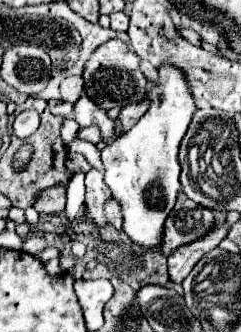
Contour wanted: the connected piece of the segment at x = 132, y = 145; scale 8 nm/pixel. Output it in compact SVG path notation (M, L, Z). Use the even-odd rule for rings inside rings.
M168 65L160 69L160 81L154 85L154 91L150 91L150 99L150 111L144 113L128 133L102 149L104 181L122 207L124 233L142 249L156 249L162 245L164 221L174 209L180 191L178 145L196 111L184 75Z

